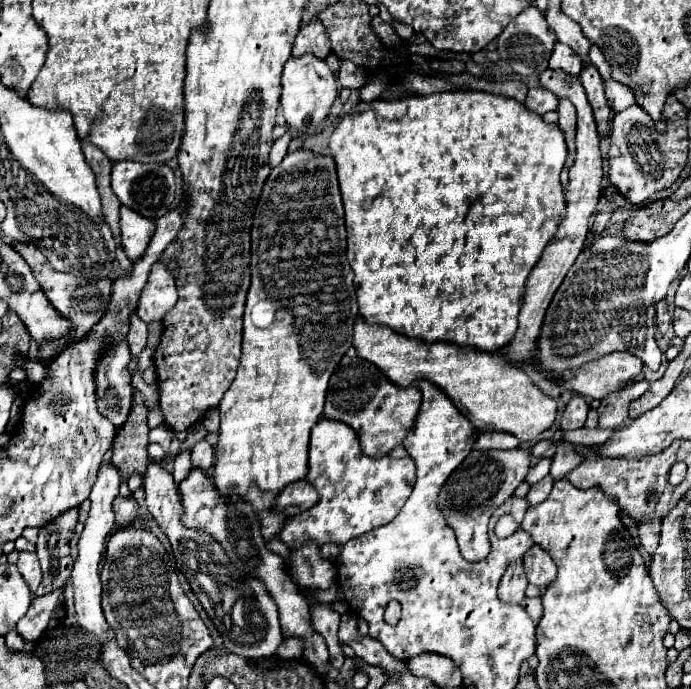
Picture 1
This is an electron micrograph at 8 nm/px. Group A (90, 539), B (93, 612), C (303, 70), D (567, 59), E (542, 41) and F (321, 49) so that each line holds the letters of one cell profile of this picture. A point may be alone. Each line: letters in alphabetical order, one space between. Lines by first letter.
A B
C
D
E
F

